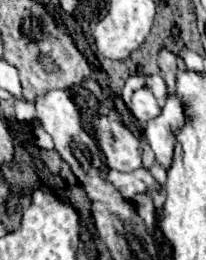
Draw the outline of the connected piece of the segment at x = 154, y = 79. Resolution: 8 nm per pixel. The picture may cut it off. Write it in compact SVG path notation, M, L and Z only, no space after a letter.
M150 76L150 90L154 92L154 96L156 96L156 100L158 100L158 104L162 106L164 104L164 100L166 100L166 96L168 96L168 90L166 90L166 82L162 80L162 76Z

